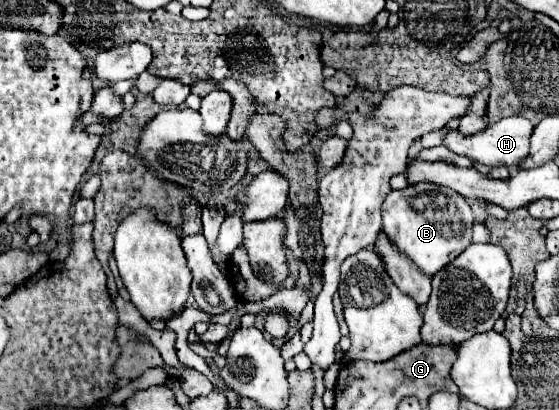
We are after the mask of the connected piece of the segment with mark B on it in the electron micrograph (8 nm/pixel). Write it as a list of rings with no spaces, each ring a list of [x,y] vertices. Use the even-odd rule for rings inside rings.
[[[427,183],[391,191],[383,201],[383,231],[427,275],[435,275],[471,245],[473,223],[475,217],[465,197]]]

